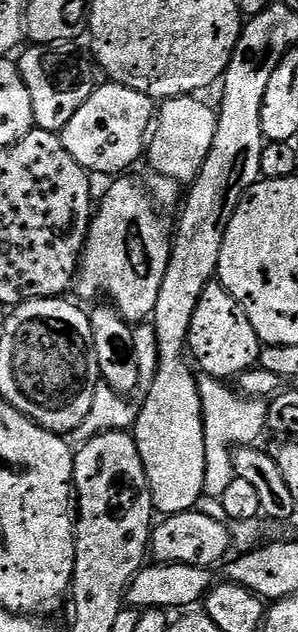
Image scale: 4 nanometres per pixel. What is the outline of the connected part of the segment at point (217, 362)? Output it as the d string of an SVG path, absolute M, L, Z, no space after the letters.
M218 281L210 282L198 301L198 309L194 309L194 321L190 325L188 334L188 351L194 360L195 366L201 372L221 381L232 381L244 371L251 371L259 364L262 344L254 333L254 325L250 325L250 317L234 301L234 297Z

